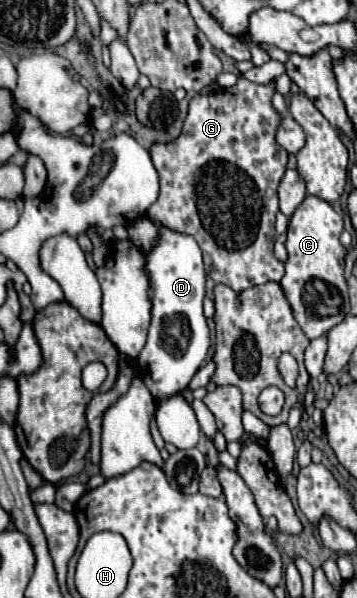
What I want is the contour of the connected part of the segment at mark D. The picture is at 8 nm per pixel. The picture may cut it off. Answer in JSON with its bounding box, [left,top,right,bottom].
[138,226,210,400]

